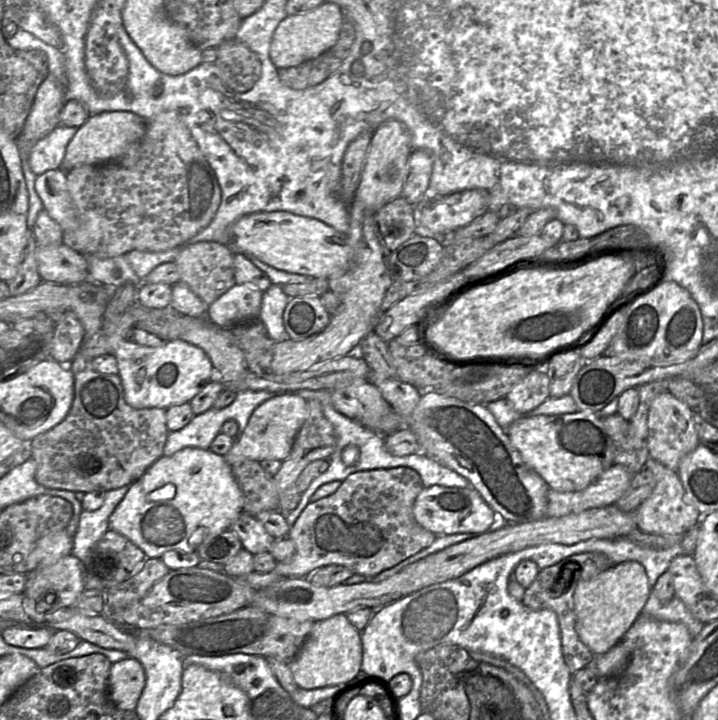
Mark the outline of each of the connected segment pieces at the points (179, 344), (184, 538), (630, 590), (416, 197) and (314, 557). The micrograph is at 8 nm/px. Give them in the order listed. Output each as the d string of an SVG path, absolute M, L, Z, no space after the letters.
M106 321L100 329L108 338L112 355L118 363L124 399L134 408L164 408L190 401L213 379L213 365L205 351L183 339L165 342L161 346L142 346L127 340L117 324Z
M183 448L171 456L161 456L144 474L129 485L128 491L109 517L109 529L138 546L148 558L160 558L169 550L197 552L203 543L227 529L244 512L243 497L225 457L211 449Z
M636 561L616 564L588 581L580 581L574 593L576 631L580 640L595 656L608 652L642 613L652 589L645 568Z
M413 150L408 163L408 173L401 196L416 205L424 197L432 175L433 161L423 150Z
M408 467L375 469L355 472L341 482L333 494L310 502L289 532L295 544L294 556L287 562L277 562L273 572L285 578L304 578L327 565L343 565L355 574L375 576L401 561L430 547L437 535L420 526L414 518L413 507L424 489L420 475Z

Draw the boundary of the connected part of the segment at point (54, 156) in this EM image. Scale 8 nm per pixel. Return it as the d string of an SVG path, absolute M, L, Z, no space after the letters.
M58 125L30 151L29 166L35 175L61 167L66 147L78 128Z

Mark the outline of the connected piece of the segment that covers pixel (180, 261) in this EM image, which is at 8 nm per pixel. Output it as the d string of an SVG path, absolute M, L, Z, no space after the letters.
M201 241L185 247L174 262L180 274L180 281L186 283L200 299L210 305L236 284L233 254L226 245Z

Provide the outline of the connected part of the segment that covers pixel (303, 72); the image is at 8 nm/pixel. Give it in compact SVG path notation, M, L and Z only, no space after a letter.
M342 11L342 26L336 44L318 57L298 66L278 69L282 83L294 90L304 90L322 83L346 60L355 38L353 19L349 13Z

